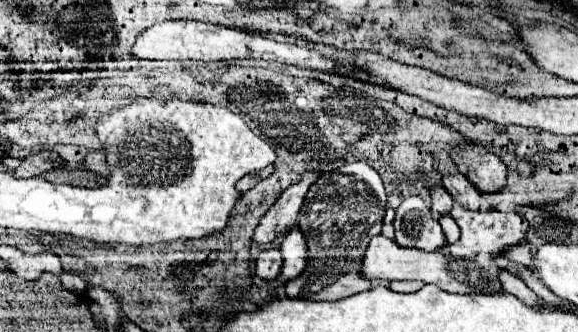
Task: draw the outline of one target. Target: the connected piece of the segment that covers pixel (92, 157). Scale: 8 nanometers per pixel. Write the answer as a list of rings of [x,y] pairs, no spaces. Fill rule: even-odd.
[[[89,151],[83,159],[83,167],[89,169],[89,171],[95,171],[99,175],[107,175],[107,171],[109,171],[103,151]]]

